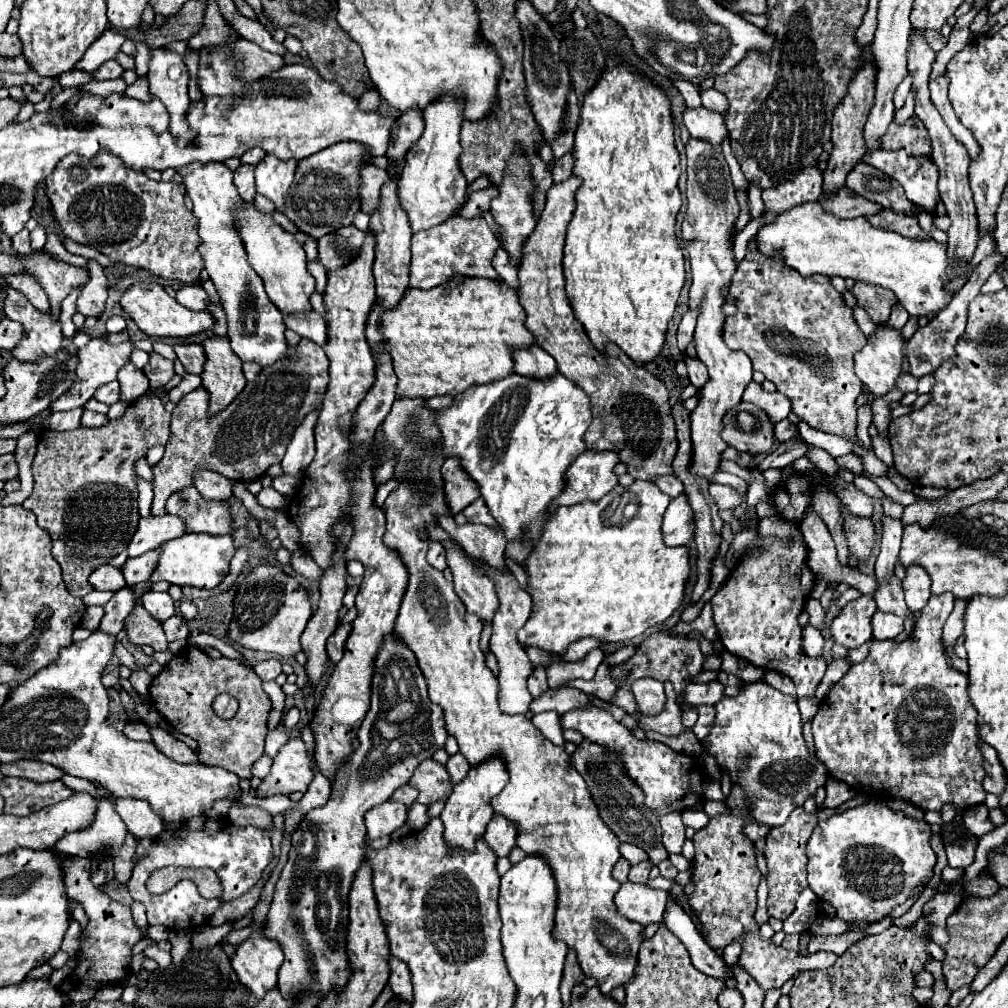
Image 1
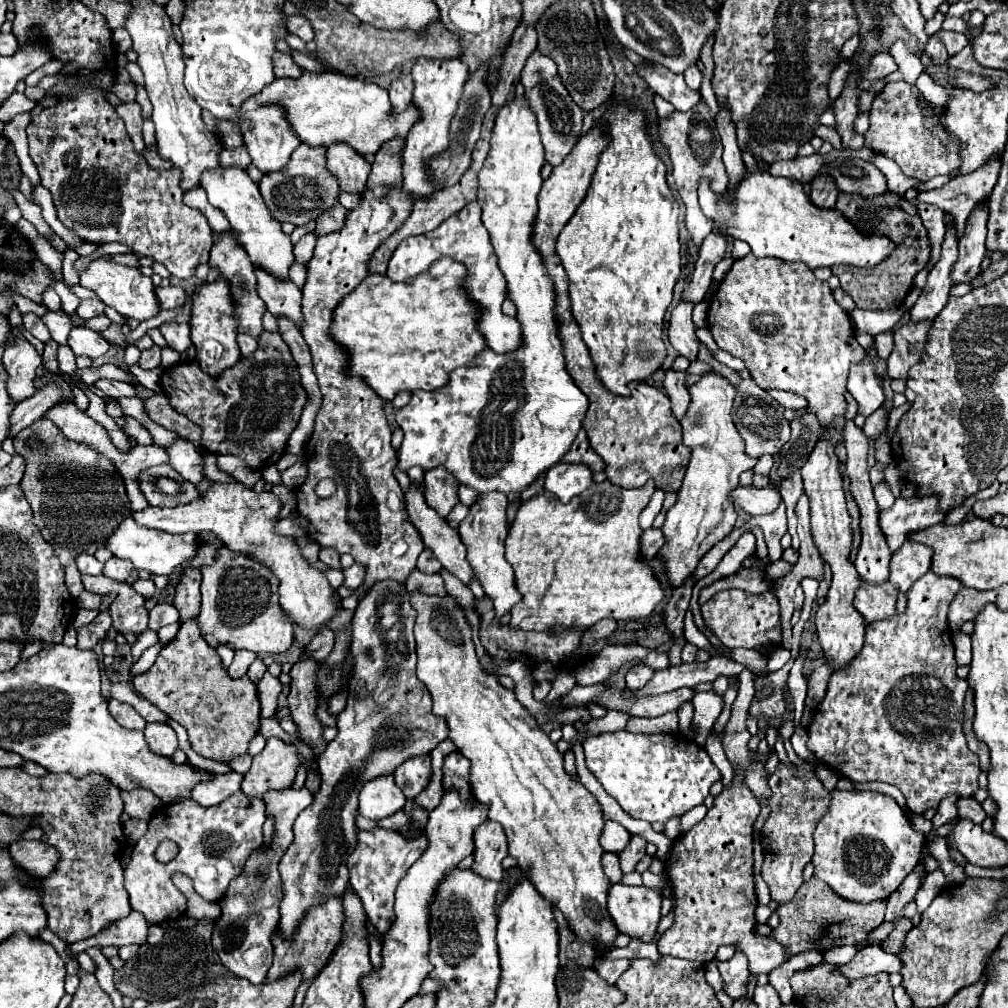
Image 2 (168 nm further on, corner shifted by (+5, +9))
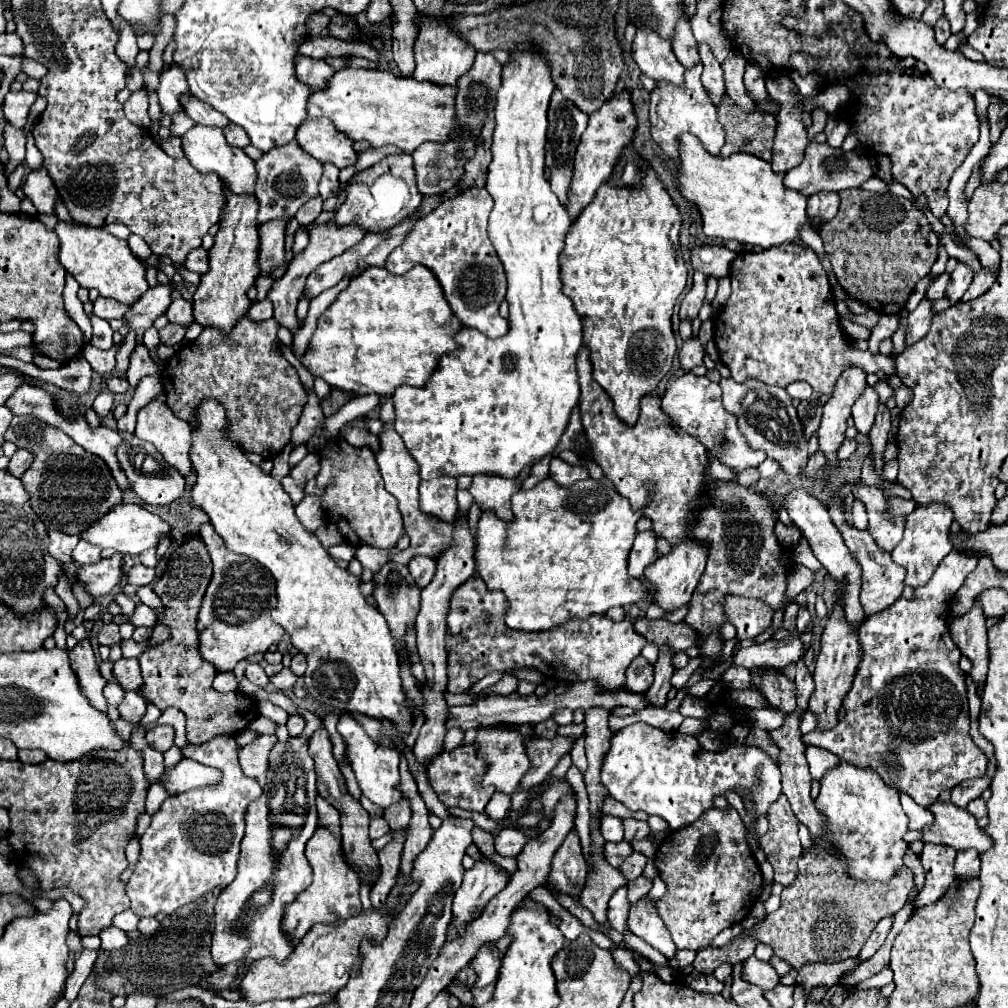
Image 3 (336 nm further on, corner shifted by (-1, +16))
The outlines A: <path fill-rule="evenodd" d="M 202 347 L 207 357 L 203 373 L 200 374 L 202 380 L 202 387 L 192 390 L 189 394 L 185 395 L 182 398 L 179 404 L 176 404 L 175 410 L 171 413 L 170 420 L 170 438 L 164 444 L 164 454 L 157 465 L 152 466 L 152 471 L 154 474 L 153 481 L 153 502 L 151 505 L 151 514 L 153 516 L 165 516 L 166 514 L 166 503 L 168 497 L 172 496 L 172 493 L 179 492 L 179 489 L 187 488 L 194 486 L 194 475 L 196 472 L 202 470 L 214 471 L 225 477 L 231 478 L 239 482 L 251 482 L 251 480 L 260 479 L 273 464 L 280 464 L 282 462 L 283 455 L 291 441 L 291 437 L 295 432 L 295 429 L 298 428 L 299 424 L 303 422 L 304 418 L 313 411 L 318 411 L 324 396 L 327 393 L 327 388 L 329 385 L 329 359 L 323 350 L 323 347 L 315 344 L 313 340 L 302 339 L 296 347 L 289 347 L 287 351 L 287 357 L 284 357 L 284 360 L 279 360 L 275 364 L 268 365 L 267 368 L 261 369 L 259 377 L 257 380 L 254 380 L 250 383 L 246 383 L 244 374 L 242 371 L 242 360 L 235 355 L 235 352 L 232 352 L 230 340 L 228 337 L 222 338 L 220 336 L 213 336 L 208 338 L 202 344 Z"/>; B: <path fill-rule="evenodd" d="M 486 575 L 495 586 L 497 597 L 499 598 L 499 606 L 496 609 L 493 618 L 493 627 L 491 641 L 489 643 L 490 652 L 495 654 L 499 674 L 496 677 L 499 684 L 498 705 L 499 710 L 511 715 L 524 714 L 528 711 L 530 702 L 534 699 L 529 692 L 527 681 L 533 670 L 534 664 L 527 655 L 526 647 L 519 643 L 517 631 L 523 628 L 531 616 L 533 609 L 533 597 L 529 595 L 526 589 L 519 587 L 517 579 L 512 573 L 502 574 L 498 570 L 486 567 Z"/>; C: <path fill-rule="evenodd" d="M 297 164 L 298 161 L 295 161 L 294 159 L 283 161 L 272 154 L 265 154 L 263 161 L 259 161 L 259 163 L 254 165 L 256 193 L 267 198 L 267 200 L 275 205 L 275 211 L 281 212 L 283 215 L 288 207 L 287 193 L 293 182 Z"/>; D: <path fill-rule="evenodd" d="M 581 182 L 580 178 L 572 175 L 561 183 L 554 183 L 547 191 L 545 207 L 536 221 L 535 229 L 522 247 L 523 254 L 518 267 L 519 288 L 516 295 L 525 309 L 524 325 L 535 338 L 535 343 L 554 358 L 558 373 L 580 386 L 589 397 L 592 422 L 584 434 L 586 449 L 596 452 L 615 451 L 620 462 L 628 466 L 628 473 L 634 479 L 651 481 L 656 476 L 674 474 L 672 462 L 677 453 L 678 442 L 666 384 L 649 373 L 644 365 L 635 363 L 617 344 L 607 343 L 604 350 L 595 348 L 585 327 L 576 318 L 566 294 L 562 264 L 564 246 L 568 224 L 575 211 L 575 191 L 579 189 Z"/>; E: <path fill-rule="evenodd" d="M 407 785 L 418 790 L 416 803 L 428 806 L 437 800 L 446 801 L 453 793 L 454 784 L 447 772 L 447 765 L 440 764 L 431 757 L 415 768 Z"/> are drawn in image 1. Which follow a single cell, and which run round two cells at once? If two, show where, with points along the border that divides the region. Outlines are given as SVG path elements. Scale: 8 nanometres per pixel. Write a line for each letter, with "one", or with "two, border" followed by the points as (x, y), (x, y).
A: two, border (246, 383), (236, 396), (214, 415), (207, 413), (207, 392), (201, 387)
B: one
C: one
D: one
E: one

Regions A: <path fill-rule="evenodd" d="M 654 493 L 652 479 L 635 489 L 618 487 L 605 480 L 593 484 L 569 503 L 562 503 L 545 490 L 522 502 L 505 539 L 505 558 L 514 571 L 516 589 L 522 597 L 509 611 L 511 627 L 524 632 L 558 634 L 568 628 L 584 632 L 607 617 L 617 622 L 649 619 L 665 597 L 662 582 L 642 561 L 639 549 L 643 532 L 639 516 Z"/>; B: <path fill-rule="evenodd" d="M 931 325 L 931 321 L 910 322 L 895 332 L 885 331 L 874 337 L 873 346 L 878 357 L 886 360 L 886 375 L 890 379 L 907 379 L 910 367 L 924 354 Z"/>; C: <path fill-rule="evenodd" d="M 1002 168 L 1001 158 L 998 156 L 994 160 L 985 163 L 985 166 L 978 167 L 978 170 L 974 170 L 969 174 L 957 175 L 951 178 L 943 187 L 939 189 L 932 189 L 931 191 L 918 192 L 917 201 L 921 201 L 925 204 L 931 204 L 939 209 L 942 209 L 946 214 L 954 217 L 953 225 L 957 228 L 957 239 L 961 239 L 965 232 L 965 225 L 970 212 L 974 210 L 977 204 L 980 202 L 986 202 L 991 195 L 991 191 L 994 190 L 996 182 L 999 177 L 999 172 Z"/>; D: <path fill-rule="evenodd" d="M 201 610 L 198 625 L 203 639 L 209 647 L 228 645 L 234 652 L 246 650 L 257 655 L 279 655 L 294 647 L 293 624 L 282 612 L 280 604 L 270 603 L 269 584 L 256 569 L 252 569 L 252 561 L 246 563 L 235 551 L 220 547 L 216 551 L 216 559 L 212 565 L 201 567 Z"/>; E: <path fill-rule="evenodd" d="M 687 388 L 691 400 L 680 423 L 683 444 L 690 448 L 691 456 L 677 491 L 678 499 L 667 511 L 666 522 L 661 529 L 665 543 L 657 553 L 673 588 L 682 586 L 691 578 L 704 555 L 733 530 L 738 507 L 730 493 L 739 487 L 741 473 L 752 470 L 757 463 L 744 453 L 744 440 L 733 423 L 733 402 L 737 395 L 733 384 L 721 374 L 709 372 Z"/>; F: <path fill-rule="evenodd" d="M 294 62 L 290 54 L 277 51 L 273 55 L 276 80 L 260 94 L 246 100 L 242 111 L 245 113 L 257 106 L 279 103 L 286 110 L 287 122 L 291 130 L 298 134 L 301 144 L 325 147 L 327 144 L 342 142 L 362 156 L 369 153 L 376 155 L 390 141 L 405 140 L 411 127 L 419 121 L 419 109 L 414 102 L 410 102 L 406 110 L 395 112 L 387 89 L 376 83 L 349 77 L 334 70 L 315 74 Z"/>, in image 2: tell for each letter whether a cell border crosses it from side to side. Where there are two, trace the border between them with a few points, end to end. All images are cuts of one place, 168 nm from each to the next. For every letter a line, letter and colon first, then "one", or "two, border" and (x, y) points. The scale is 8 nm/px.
A: one
B: two, border (893, 332), (892, 347), (886, 359)
C: one
D: one
E: one
F: two, border (303, 69), (297, 77), (276, 78)

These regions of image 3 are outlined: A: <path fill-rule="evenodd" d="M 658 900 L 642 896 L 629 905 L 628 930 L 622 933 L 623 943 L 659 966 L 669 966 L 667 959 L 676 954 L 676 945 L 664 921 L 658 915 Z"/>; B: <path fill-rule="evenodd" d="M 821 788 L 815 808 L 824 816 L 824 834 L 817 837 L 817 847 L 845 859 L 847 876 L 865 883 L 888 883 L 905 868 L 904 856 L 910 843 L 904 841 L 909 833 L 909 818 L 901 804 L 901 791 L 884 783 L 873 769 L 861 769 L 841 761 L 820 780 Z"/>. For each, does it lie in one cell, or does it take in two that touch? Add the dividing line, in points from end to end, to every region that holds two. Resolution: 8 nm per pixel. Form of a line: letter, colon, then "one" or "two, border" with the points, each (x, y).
A: two, border (628, 929), (648, 943), (667, 958)
B: one

